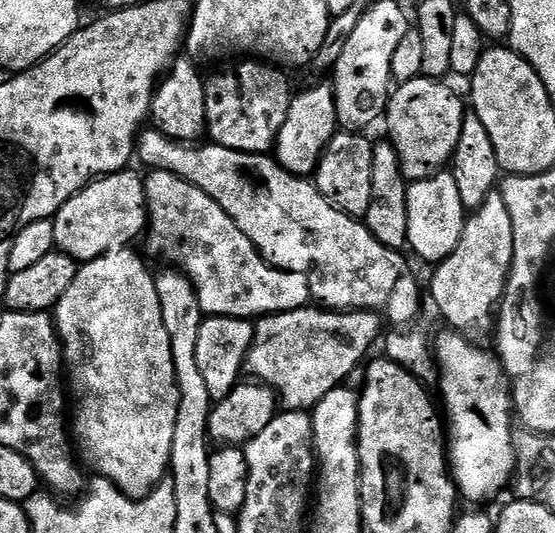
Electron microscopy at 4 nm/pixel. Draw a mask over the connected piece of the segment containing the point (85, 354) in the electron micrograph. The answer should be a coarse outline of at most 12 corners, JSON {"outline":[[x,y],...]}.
{"outline":[[86,261],[55,305],[73,440],[140,500],[179,387],[148,261]]}

